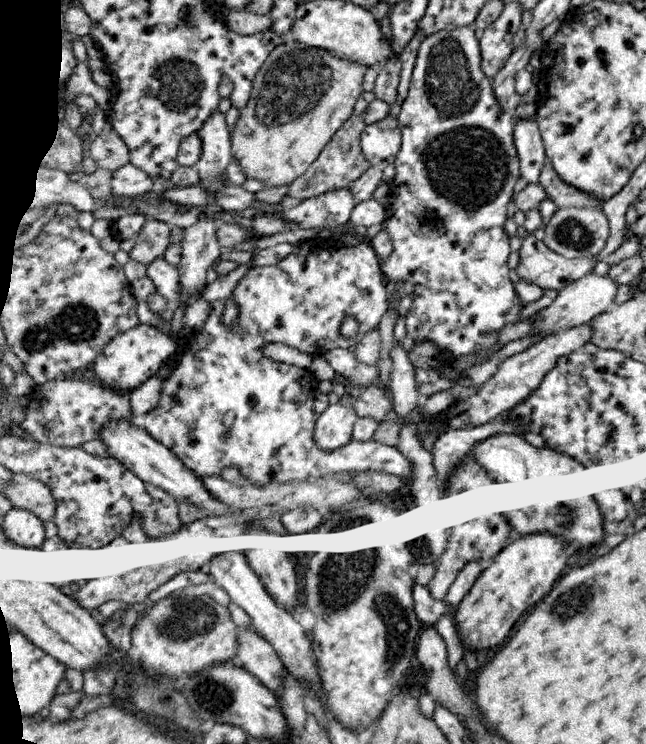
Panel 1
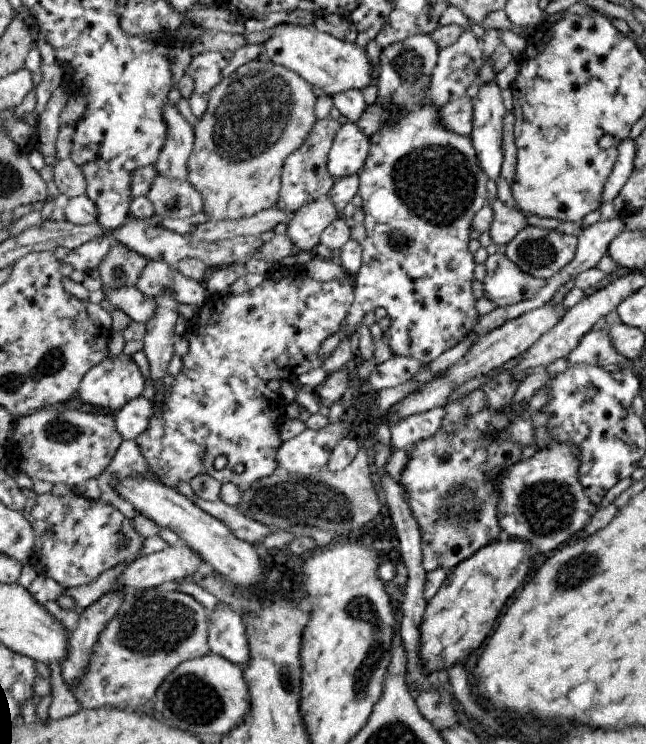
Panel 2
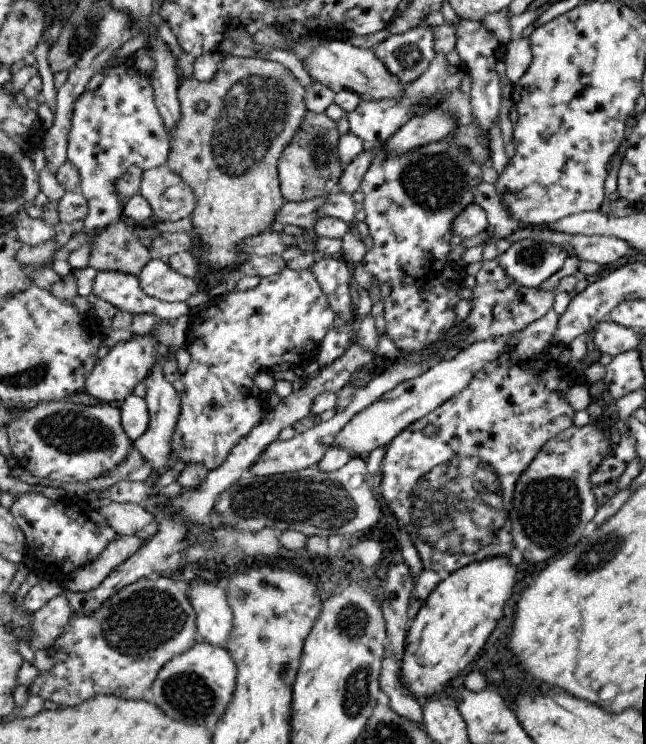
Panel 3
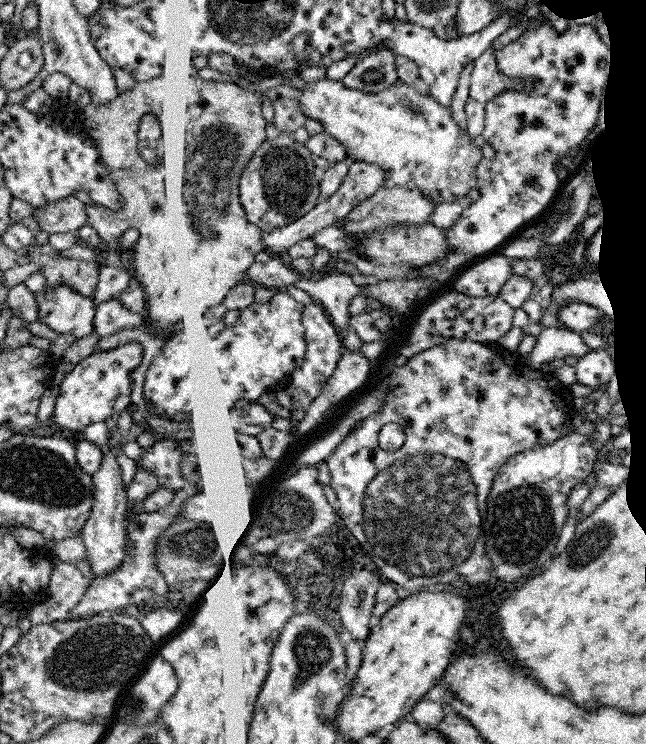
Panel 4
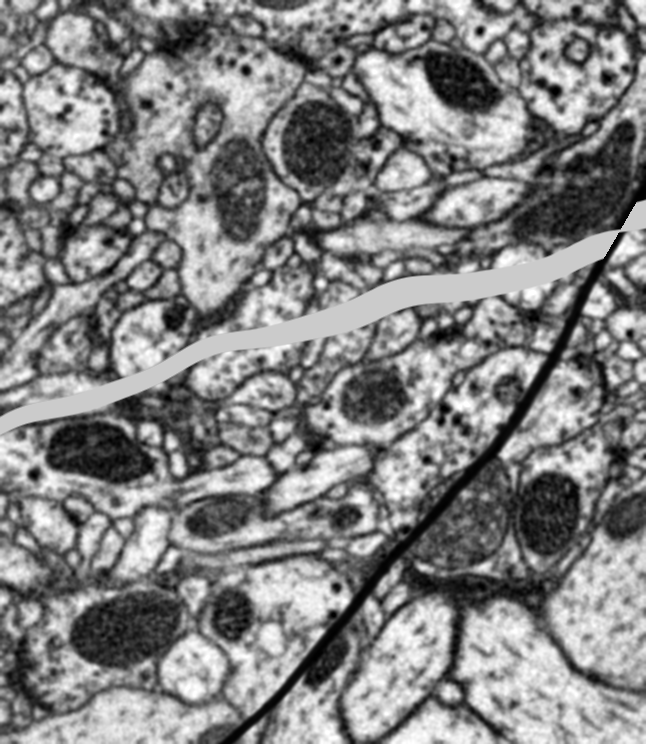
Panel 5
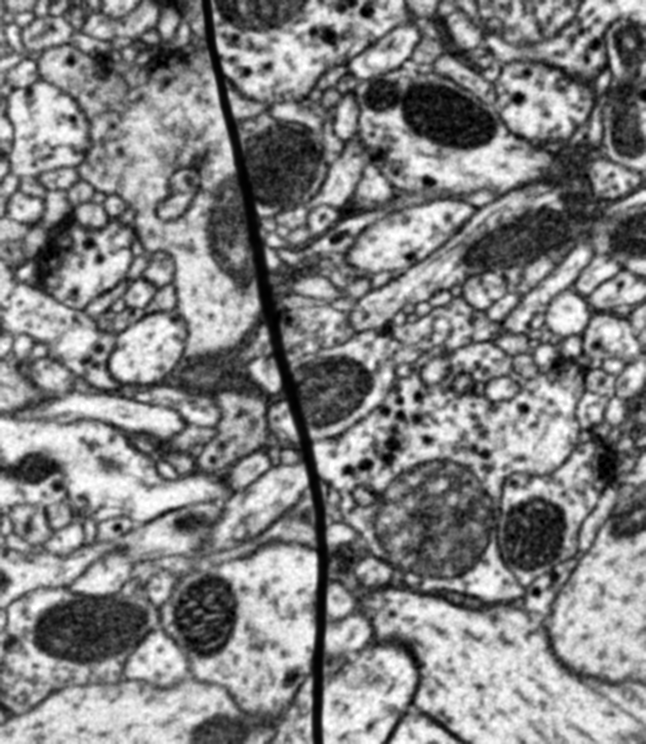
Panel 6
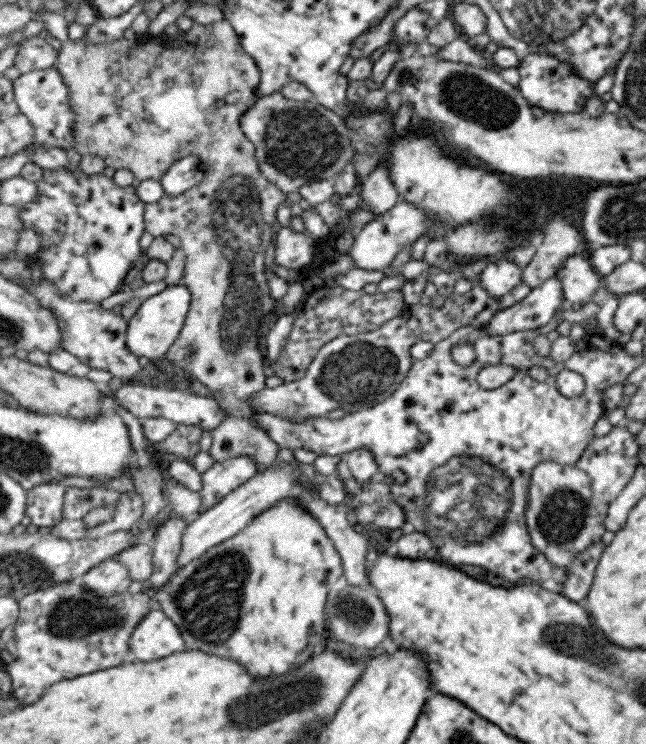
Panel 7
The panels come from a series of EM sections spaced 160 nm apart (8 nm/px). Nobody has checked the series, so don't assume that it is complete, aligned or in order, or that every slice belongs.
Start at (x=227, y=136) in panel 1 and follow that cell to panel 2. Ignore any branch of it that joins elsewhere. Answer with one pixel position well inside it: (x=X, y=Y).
(x=173, y=162)

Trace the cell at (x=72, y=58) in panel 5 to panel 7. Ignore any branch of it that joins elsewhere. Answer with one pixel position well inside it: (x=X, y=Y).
(x=143, y=104)

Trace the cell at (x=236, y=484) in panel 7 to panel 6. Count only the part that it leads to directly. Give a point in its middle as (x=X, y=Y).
(x=247, y=472)

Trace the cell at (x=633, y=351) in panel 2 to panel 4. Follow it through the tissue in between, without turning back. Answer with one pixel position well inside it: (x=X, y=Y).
(x=556, y=343)

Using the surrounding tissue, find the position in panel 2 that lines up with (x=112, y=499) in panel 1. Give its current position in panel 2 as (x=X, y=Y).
(x=94, y=532)

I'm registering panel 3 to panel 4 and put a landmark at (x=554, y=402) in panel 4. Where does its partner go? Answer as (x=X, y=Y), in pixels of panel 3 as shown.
(x=589, y=392)

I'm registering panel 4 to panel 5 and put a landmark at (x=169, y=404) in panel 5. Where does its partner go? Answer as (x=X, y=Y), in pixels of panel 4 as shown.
(x=114, y=431)

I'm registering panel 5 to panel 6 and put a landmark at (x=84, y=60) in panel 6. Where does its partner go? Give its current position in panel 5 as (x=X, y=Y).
(x=94, y=42)

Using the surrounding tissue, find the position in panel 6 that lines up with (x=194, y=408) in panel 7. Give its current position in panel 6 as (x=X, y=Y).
(x=188, y=422)

